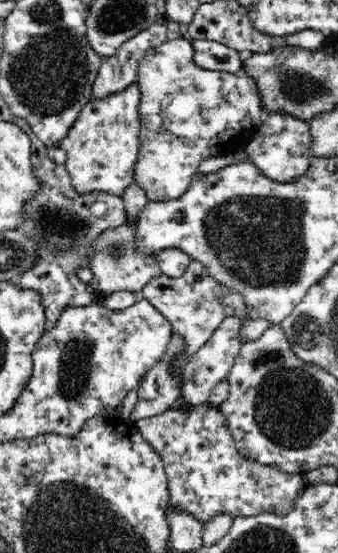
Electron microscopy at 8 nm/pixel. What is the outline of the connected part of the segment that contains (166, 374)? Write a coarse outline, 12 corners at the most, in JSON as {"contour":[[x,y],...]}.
{"contour":[[175,334],[161,363],[149,369],[133,421],[160,415],[180,397],[170,362],[183,350]]}

